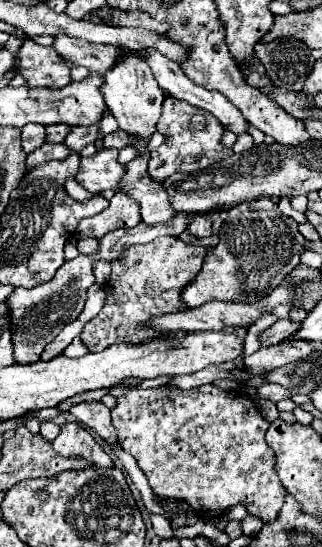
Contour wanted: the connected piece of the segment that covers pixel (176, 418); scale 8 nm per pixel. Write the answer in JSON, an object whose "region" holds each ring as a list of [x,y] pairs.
{"region":[[[169,384],[159,388],[129,388],[117,398],[111,418],[119,432],[119,444],[137,460],[157,496],[185,502],[203,520],[213,520],[215,514],[227,512],[237,504],[243,504],[247,514],[261,518],[265,524],[277,520],[285,502],[285,488],[273,468],[275,456],[265,444],[269,422],[263,420],[251,398],[241,392],[225,392],[213,384],[189,390]]]}

